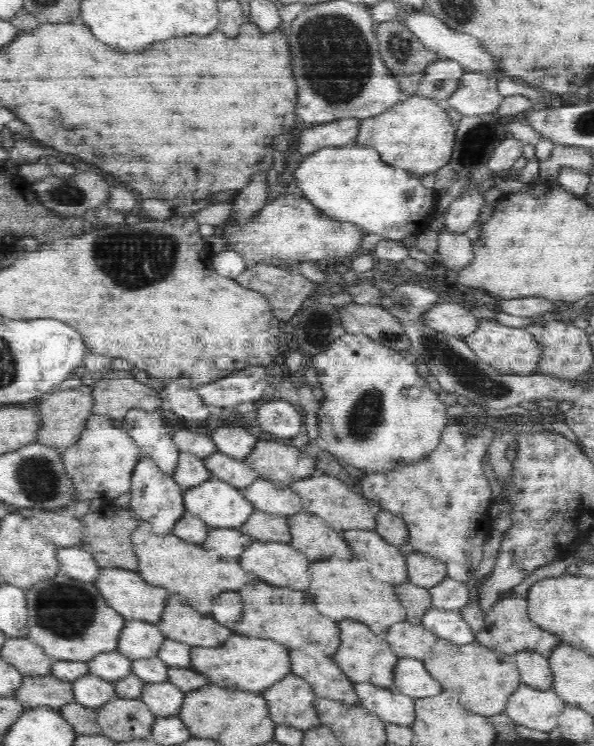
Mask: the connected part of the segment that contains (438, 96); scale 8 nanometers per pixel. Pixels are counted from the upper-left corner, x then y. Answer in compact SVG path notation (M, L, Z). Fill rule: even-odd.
M436 60L424 71L416 92L443 102L458 88L464 73L463 66L456 61Z

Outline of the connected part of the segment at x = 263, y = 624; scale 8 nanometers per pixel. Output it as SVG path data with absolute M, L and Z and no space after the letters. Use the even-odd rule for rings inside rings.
M262 580L250 581L238 592L242 596L241 601L244 616L240 624L234 624L234 632L244 636L256 636L256 638L272 638L288 648L300 648L310 642L319 643L324 646L326 656L333 655L340 645L340 630L337 621L324 618L318 614L314 602L304 594L288 588L276 588ZM304 628L304 632L300 632Z

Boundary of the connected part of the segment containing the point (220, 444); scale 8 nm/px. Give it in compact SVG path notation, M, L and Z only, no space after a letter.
M218 428L208 432L210 439L216 444L217 449L235 459L243 459L251 453L259 440L240 428Z

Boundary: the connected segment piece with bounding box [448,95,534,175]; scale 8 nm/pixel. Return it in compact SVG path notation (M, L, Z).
M516 95L504 97L501 105L488 115L463 115L456 126L454 148L448 165L462 175L470 174L474 170L486 169L492 153L500 146L500 142L507 136L511 136L506 130L506 122L518 120L518 114L533 107L534 104L528 97Z

